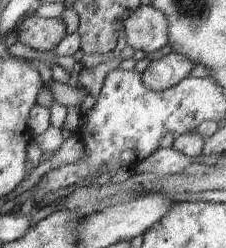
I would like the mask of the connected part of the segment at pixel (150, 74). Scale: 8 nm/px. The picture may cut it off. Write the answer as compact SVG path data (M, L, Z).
M171 52L158 60L151 60L141 74L143 85L150 90L162 92L190 75L194 63L184 55Z

